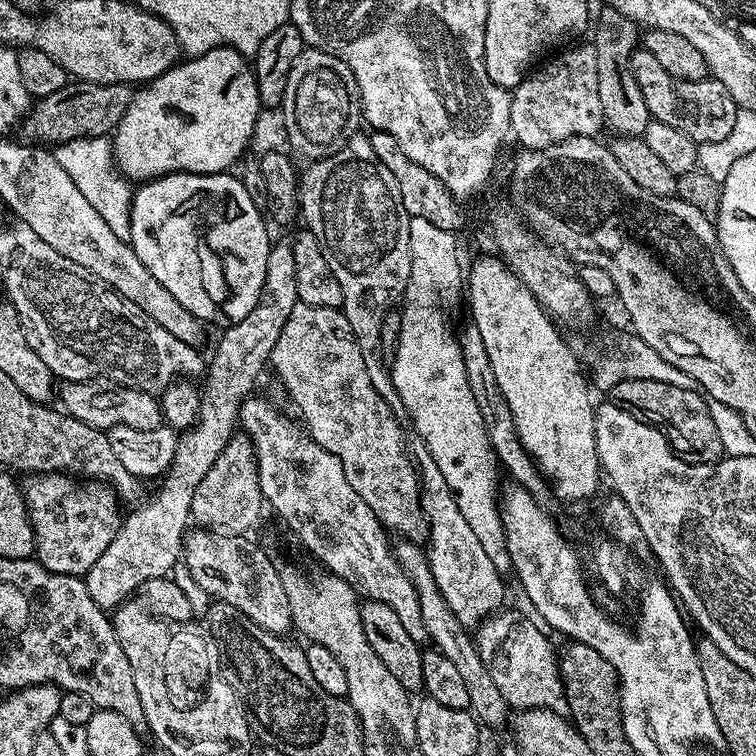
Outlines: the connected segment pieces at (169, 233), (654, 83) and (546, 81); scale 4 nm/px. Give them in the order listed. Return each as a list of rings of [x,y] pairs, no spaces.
[[[172,172],[169,176],[157,176],[154,180],[141,183],[132,193],[130,243],[134,254],[138,254],[138,258],[142,258],[142,266],[146,266],[146,270],[150,270],[150,274],[154,274],[154,278],[158,278],[158,282],[162,282],[162,286],[166,286],[166,290],[170,290],[170,294],[174,294],[174,299],[179,304],[186,306],[186,310],[190,310],[190,314],[194,314],[197,320],[207,322],[209,325],[211,325],[210,323],[220,324],[219,326],[237,324],[242,322],[242,318],[246,318],[246,314],[250,314],[250,310],[254,310],[254,306],[262,294],[262,286],[266,278],[266,258],[270,247],[267,227],[269,228],[269,225],[266,223],[261,209],[256,208],[254,202],[250,202],[250,194],[246,194],[244,183],[228,172],[215,172],[209,176],[200,176],[197,172]]]
[[[643,46],[637,47],[633,52],[628,63],[628,71],[632,72],[634,82],[638,82],[638,90],[642,92],[651,119],[676,127],[697,145],[722,142],[722,138],[730,134],[738,105],[722,82],[711,78],[679,80],[676,76],[666,74],[666,70],[662,70],[660,63],[655,60],[654,54],[650,54]]]
[[[592,42],[579,44],[580,43],[577,43],[575,46],[572,46],[577,46],[577,48],[572,48],[569,52],[562,53],[553,64],[546,65],[541,72],[533,71],[531,74],[525,76],[524,81],[511,93],[512,105],[510,106],[510,122],[512,123],[512,127],[510,132],[514,140],[516,136],[517,142],[521,144],[519,146],[521,149],[527,150],[529,148],[554,146],[555,144],[562,143],[566,138],[574,138],[575,136],[595,137],[597,135],[596,131],[598,131],[599,128],[603,129],[605,127],[604,115],[602,114],[602,98],[598,98],[598,58],[596,57],[596,46],[595,43]]]

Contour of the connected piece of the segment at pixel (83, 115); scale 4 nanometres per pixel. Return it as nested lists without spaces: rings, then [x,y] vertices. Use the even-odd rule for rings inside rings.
[[[69,82],[62,90],[39,97],[29,107],[28,115],[22,121],[22,129],[29,136],[25,136],[29,141],[44,146],[59,146],[87,136],[108,136],[115,132],[122,114],[126,114],[133,95],[133,89],[126,84]]]

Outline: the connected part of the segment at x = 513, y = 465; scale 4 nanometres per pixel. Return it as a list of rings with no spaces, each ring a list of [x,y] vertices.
[[[468,322],[465,323],[462,332],[459,331],[458,339],[463,354],[463,365],[466,366],[467,378],[474,393],[474,400],[478,404],[478,410],[482,413],[483,425],[486,426],[487,437],[490,438],[492,451],[495,453],[499,465],[503,469],[506,468],[510,474],[509,479],[513,483],[523,486],[539,504],[547,505],[553,499],[551,485],[541,475],[532,456],[518,438],[513,415],[495,381],[494,370],[491,369],[490,358],[487,357],[486,346],[483,345],[482,334],[479,333],[476,326]]]

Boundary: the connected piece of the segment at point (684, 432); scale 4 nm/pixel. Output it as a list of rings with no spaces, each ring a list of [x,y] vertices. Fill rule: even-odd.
[[[622,381],[610,391],[610,400],[622,410],[634,414],[634,418],[658,429],[668,439],[672,451],[692,464],[714,464],[725,455],[718,427],[710,416],[708,401],[699,391],[682,389],[669,382]]]

